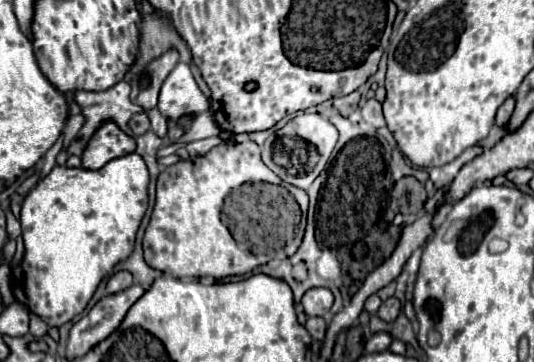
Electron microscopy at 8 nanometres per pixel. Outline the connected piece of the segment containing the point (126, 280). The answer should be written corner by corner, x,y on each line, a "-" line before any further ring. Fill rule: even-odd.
119,271
107,281
107,293
113,295
113,293
119,293
119,291
125,291
131,285
133,285
133,275
129,271

